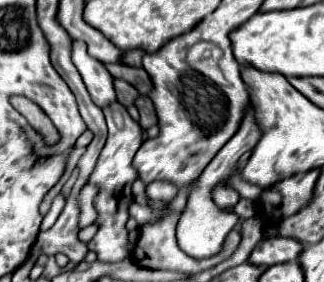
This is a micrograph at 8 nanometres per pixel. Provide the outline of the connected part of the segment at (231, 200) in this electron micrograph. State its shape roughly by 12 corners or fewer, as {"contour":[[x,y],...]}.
{"contour":[[228,186],[214,190],[214,202],[220,208],[232,208],[240,200]]}

